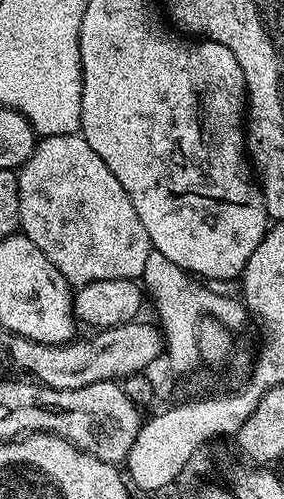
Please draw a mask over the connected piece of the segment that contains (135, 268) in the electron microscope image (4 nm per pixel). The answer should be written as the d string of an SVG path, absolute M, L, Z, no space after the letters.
M82 133L49 134L36 141L35 150L17 170L19 180L19 224L21 233L33 240L49 260L65 276L72 287L78 288L97 280L139 280L143 277L145 260L153 249L149 232L129 200L129 192L121 188L121 180L109 172L109 164L89 148Z

